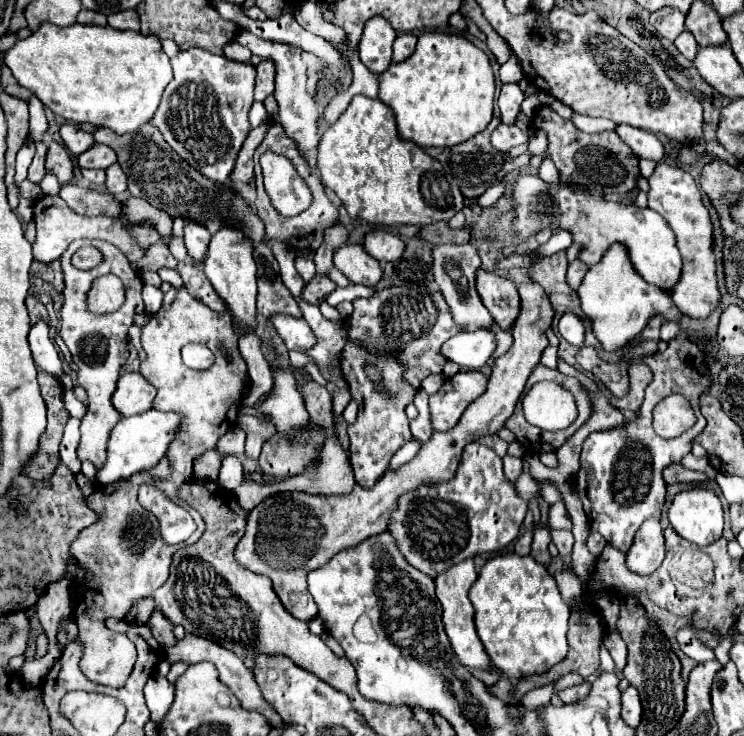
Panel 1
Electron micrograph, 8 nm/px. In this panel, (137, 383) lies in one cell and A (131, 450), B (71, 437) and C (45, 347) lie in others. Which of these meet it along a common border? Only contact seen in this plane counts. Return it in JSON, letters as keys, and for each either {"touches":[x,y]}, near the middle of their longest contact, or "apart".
{"A":{"touches":[138,413]},"B":"apart","C":"apart"}

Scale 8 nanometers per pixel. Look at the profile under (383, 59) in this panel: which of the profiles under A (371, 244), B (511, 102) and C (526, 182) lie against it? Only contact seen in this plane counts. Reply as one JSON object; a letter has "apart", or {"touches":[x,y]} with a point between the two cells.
{"A":"apart","B":"apart","C":"apart"}

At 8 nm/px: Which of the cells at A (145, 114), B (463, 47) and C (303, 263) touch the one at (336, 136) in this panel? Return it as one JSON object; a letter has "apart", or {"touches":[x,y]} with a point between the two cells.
{"A":"apart","B":{"touches":[396,125]},"C":"apart"}

